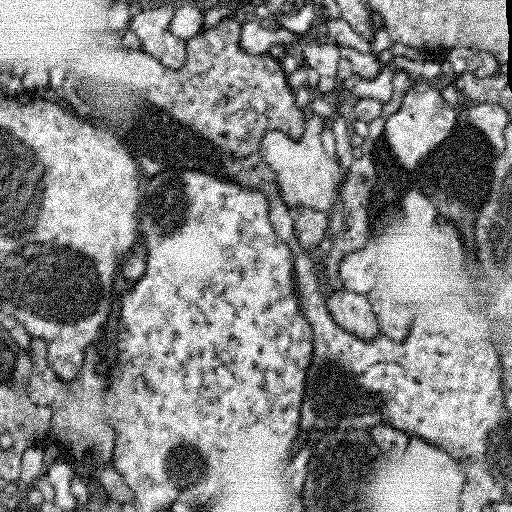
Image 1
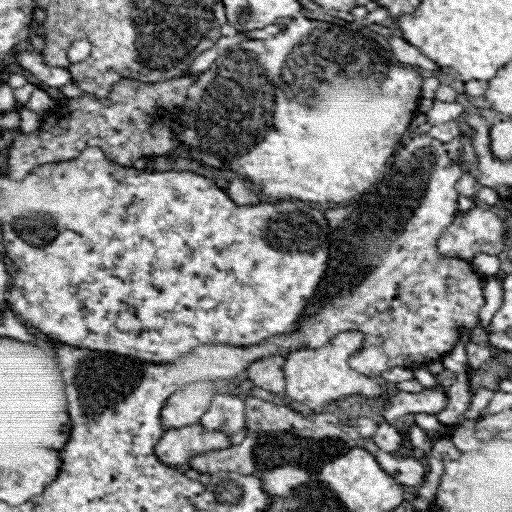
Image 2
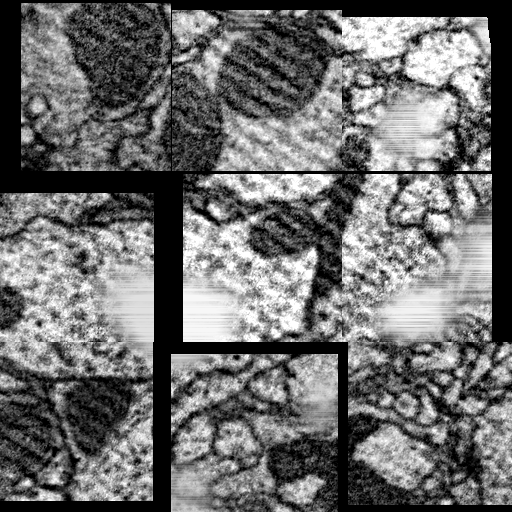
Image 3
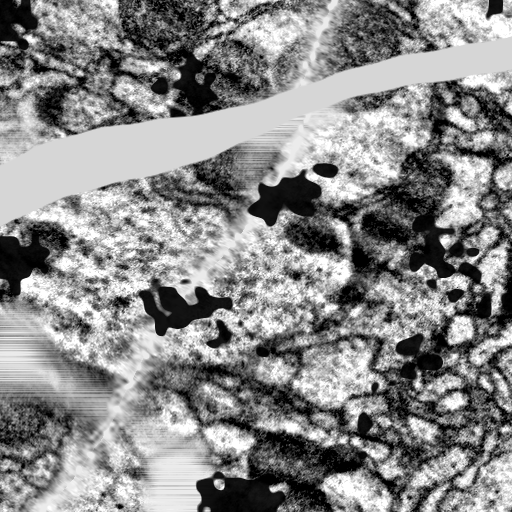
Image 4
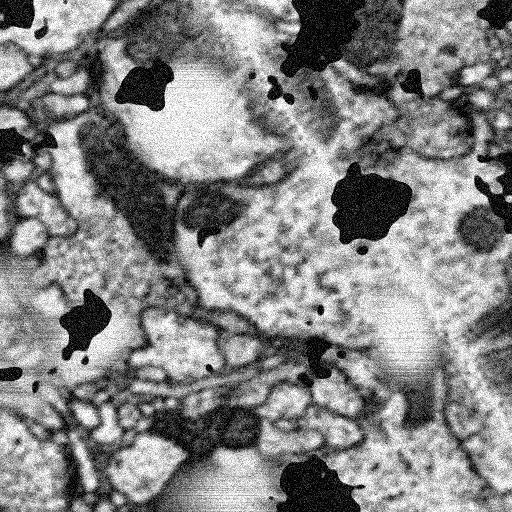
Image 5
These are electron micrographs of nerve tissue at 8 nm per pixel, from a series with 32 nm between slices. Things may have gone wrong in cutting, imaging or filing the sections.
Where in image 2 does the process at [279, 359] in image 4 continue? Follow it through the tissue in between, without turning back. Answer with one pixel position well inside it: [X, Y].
[268, 372]

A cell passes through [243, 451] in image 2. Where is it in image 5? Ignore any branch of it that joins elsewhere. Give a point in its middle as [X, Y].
[269, 442]

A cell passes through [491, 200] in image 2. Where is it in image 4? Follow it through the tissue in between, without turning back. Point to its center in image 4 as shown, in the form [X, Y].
[511, 211]

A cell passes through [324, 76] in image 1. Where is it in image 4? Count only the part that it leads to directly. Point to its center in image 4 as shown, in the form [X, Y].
[460, 400]

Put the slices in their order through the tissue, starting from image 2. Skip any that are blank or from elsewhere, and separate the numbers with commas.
2, 3, 1, 5, 4

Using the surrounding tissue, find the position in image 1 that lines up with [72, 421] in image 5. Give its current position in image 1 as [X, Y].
[371, 53]

